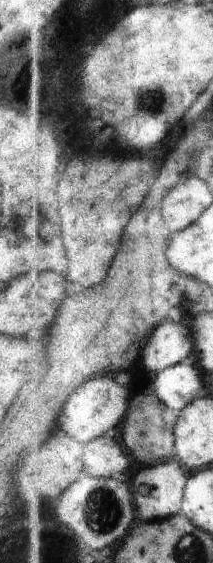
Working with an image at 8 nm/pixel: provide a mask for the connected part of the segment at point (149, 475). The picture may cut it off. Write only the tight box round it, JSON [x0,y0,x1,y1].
[132,462,186,522]

